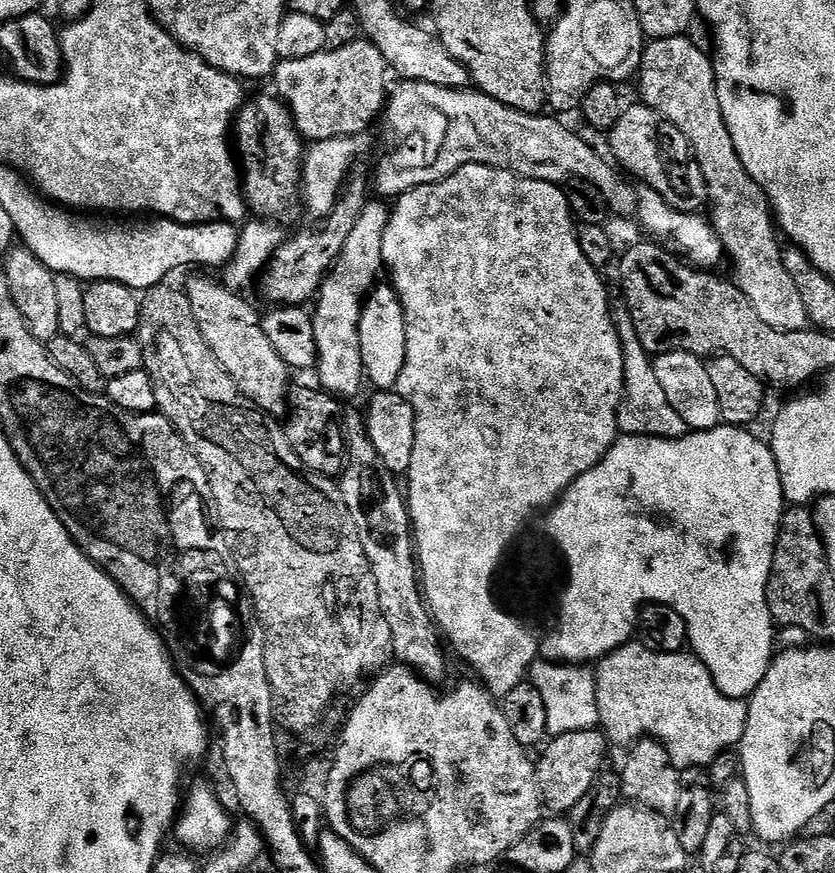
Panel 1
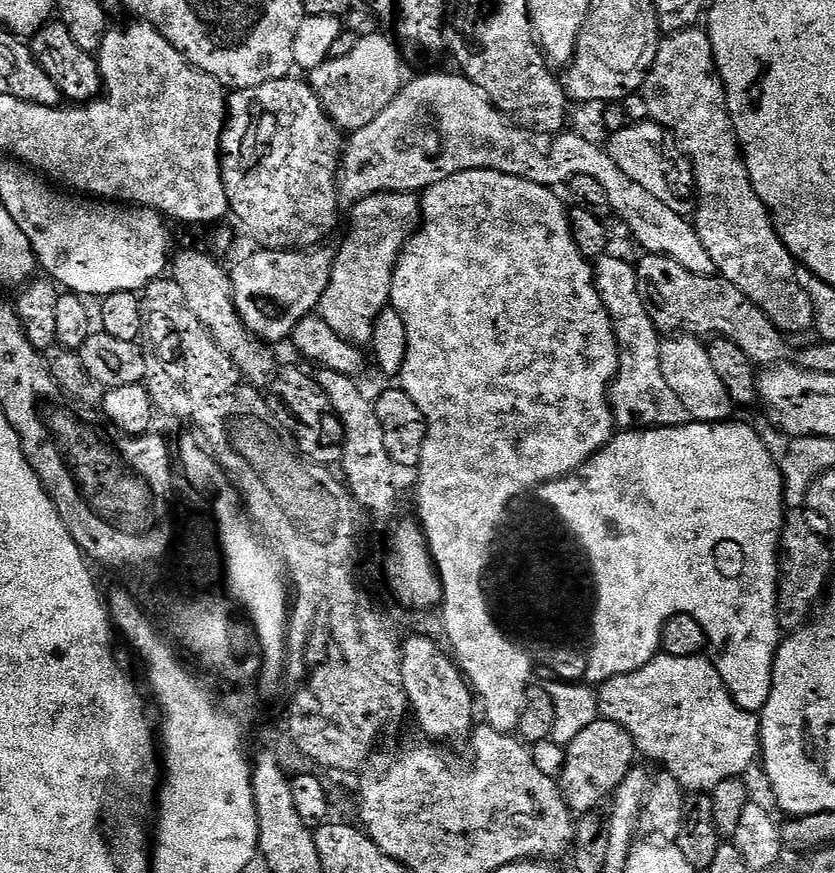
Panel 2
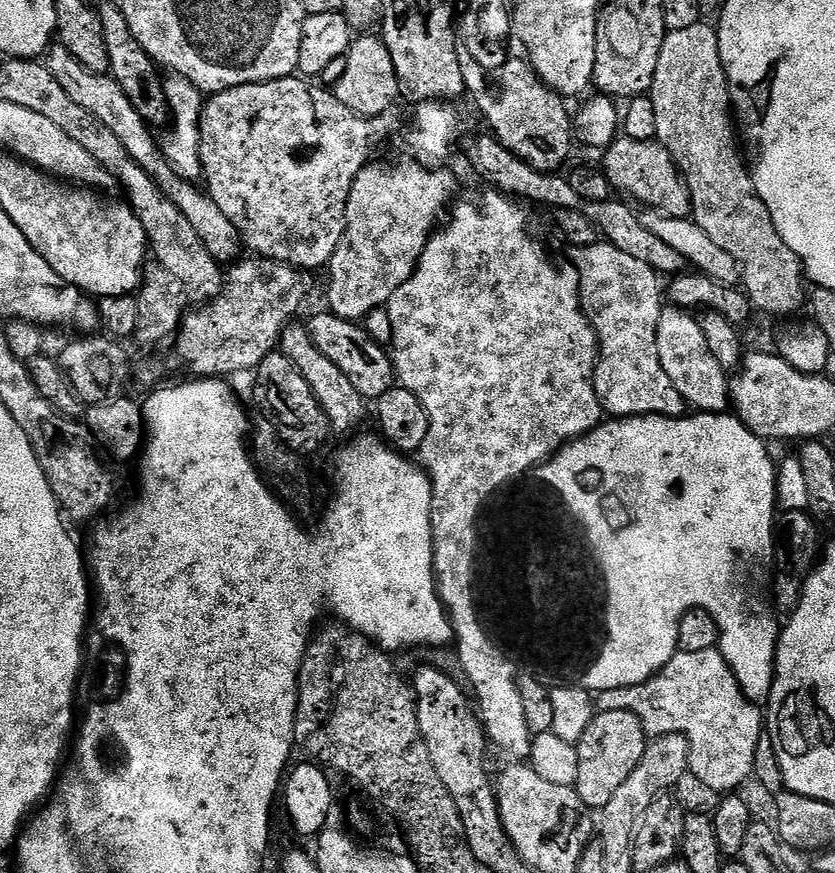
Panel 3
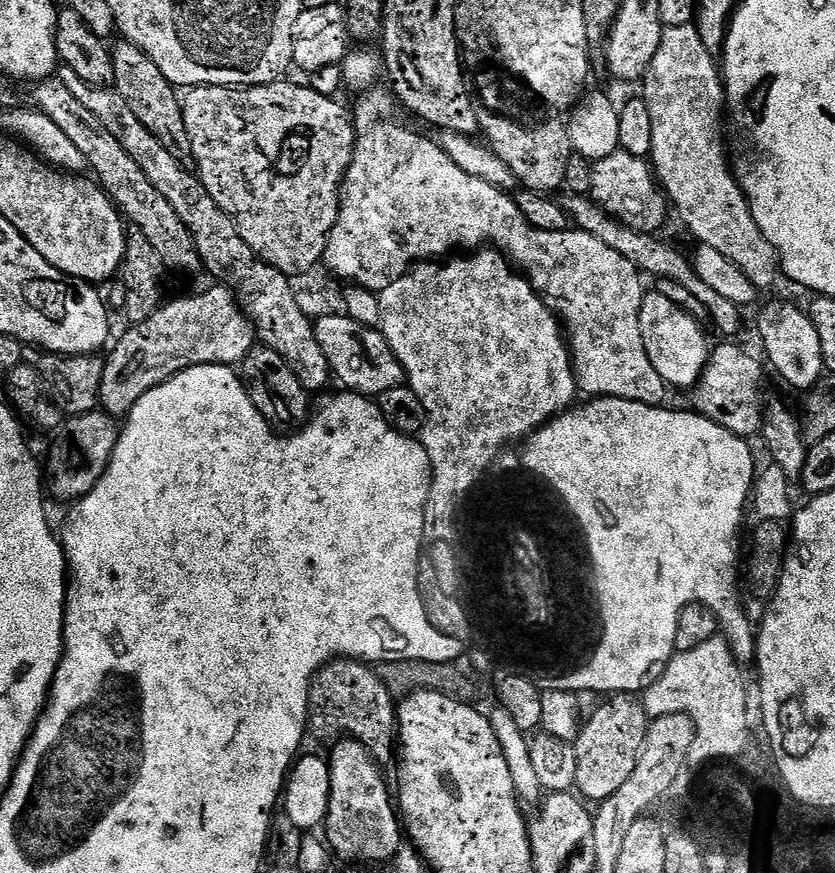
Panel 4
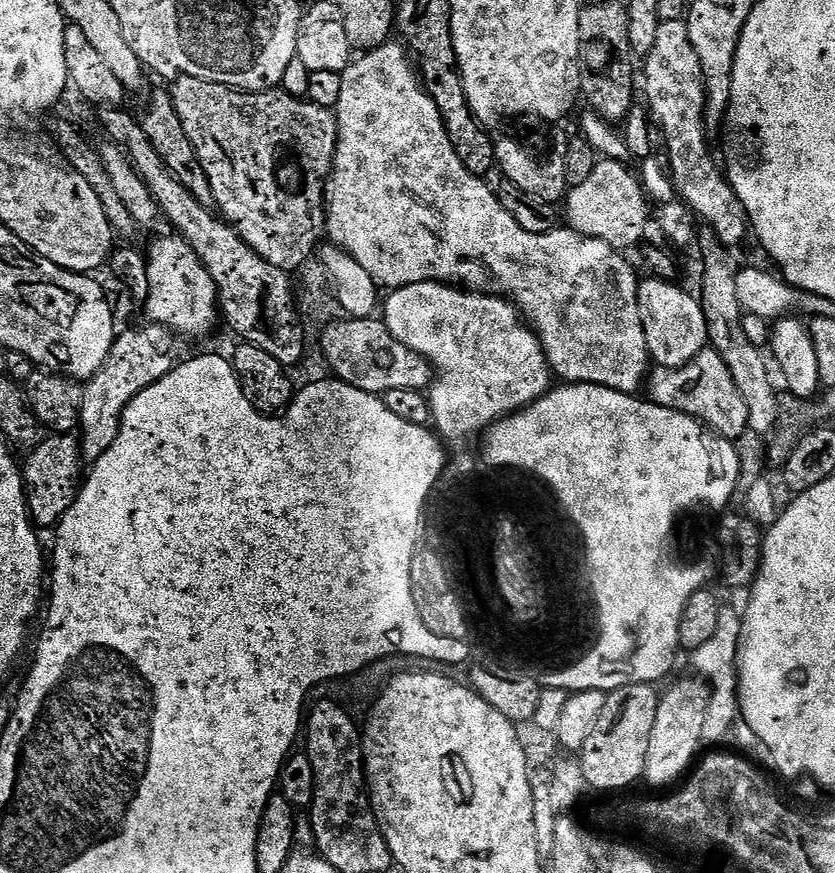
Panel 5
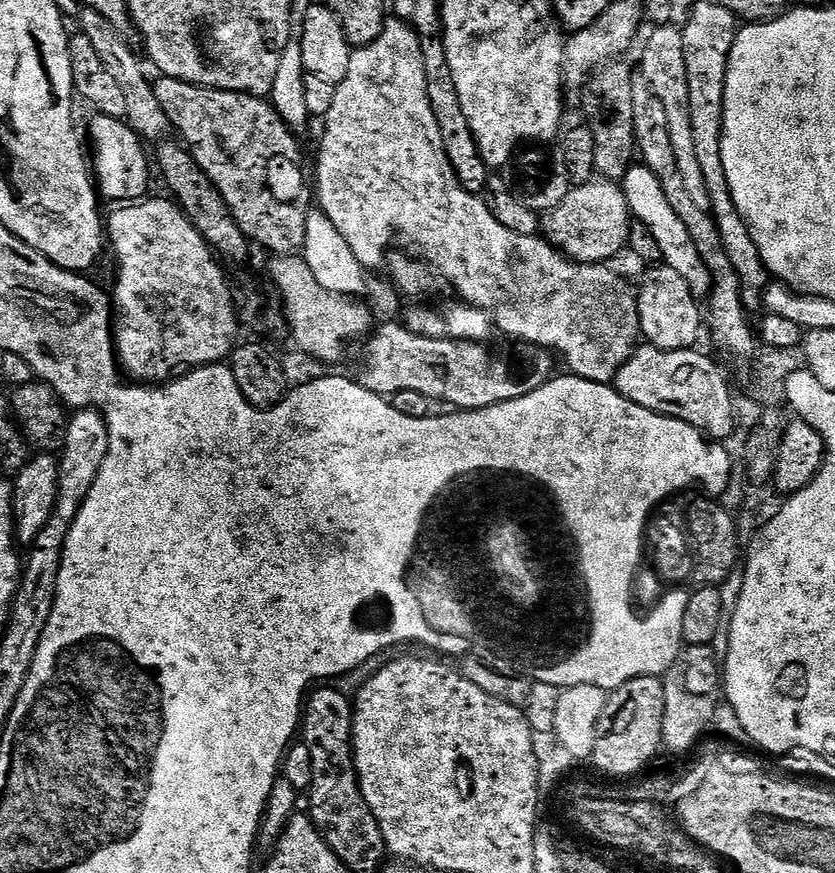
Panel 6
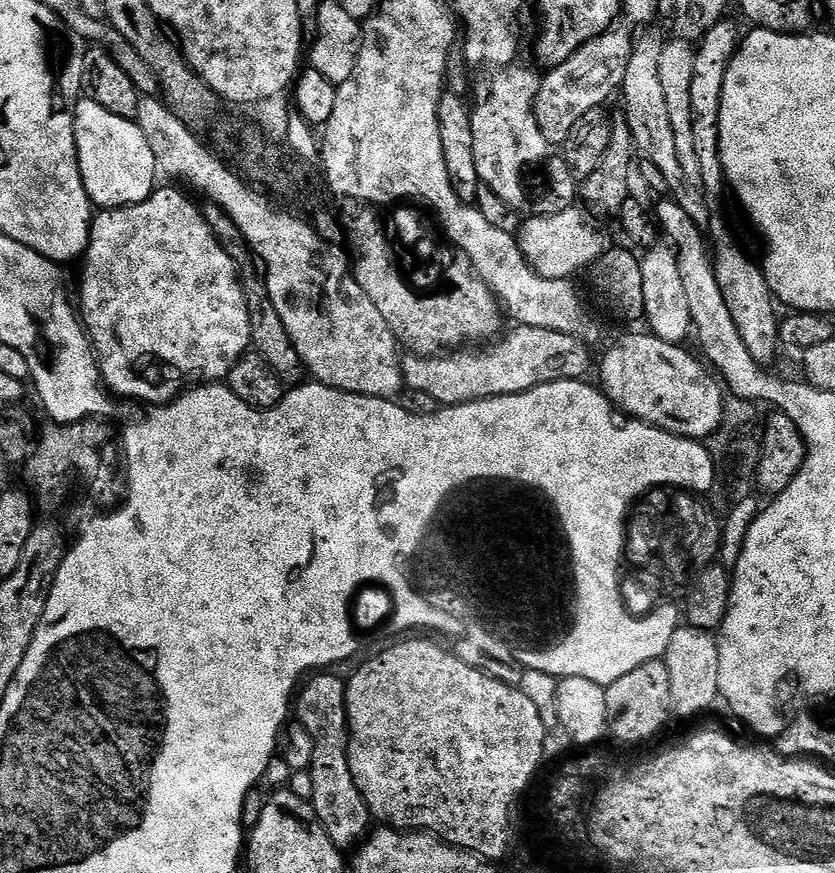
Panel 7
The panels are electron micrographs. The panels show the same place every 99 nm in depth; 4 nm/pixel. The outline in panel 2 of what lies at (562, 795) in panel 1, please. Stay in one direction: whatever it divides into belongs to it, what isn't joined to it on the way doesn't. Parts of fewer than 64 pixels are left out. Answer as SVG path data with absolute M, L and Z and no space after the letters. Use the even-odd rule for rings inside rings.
M597 718L590 726L586 726L586 730L582 730L582 734L578 734L578 738L574 738L574 742L566 746L565 764L559 774L558 783L568 807L576 814L599 809L615 793L616 787L626 778L626 774L637 760L636 744L630 738L630 734L614 722Z

